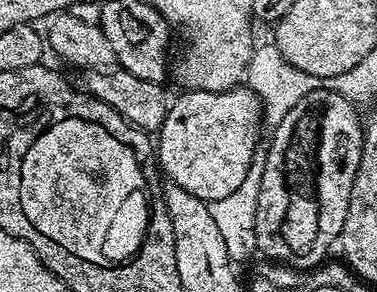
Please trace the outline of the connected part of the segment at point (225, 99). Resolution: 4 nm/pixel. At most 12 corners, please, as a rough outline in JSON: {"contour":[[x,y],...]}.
{"contour":[[184,90],[157,133],[170,182],[208,204],[256,162],[259,98]]}

